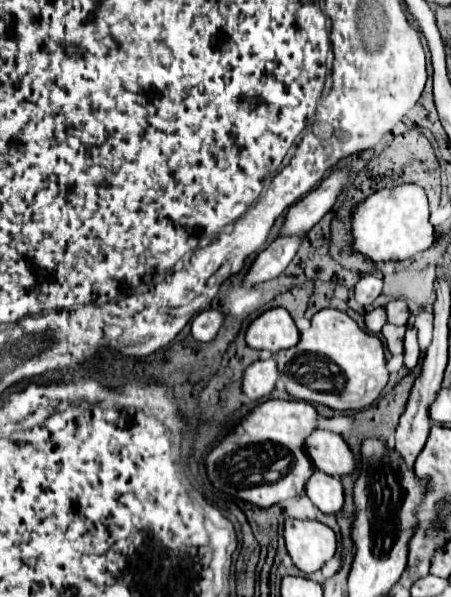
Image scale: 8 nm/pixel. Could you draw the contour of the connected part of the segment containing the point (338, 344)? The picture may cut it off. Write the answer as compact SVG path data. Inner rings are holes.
M333 308L313 316L311 328L301 332L299 344L277 354L277 366L279 376L293 398L325 404L335 410L361 410L371 406L389 382L381 338L361 330L353 318Z

